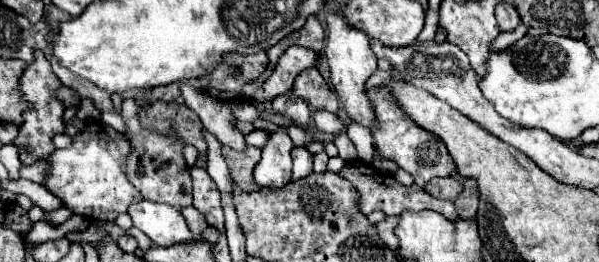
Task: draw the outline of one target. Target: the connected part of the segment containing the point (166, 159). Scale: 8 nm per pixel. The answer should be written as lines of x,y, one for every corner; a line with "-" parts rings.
126,99
122,103
122,119
128,125
128,139
132,143
132,153
128,155
128,179
142,193
144,199
154,203
166,203
182,211
192,205
192,179
186,169
186,161
182,157
182,143
172,137
162,137
158,133
146,131
138,121
138,105
134,99

